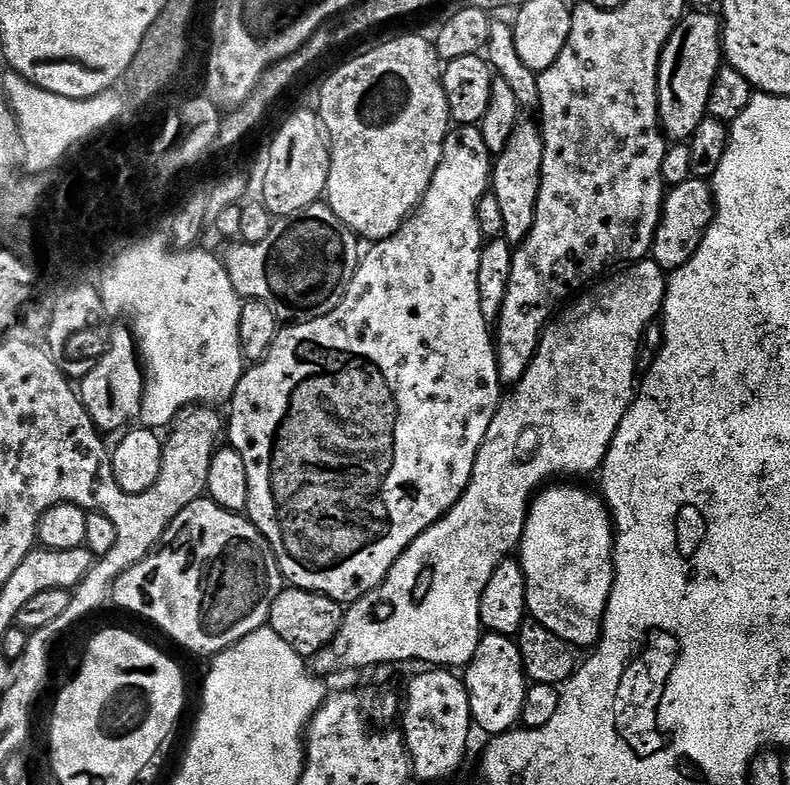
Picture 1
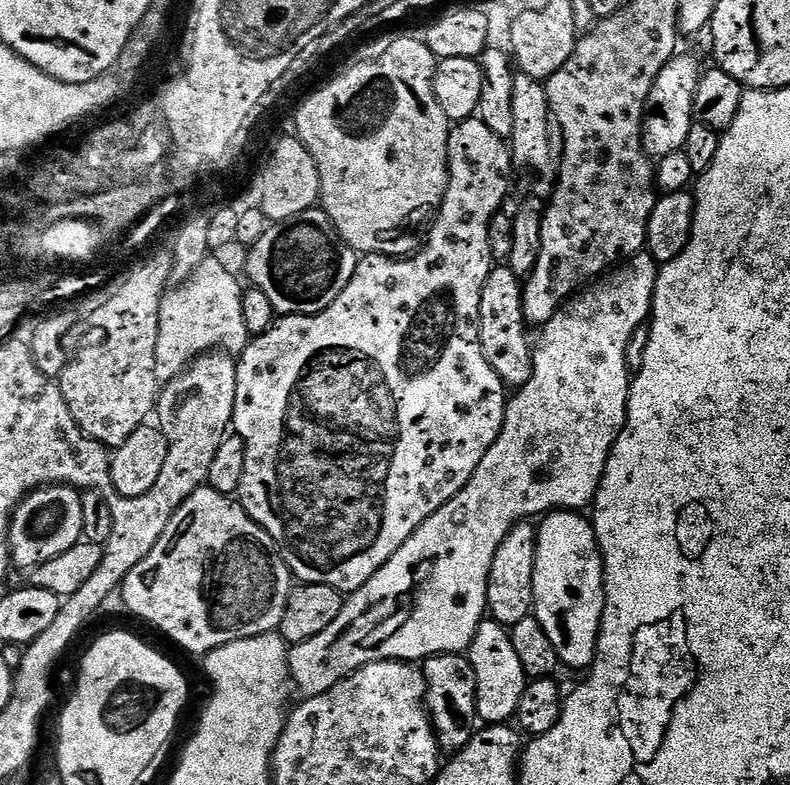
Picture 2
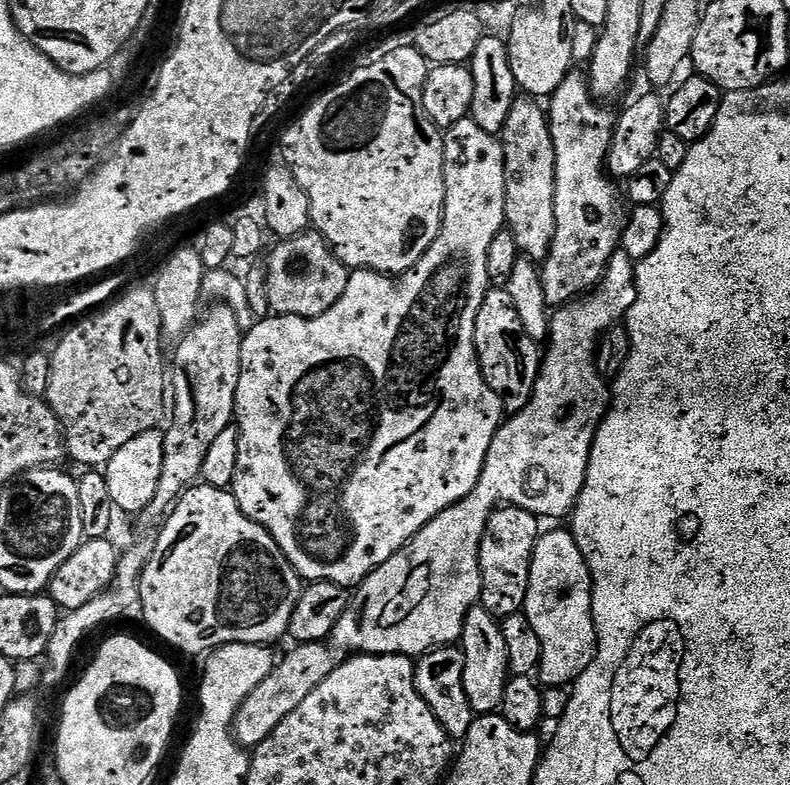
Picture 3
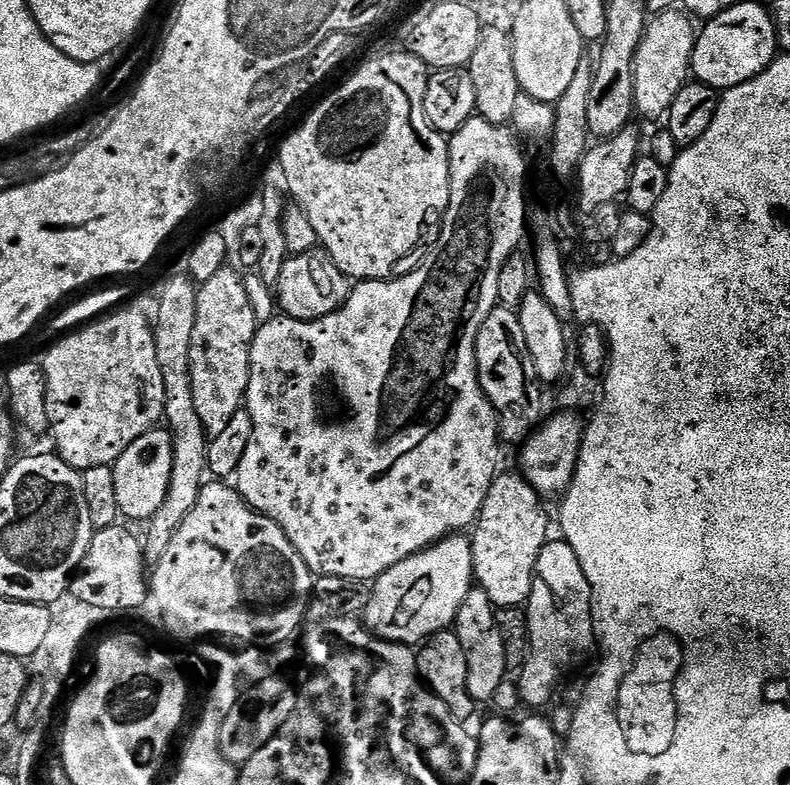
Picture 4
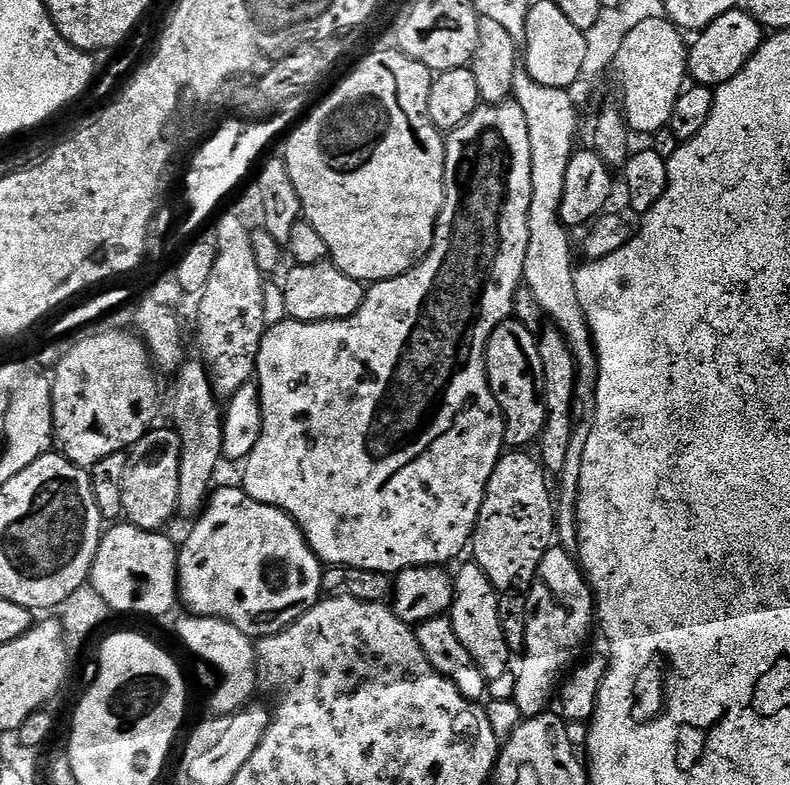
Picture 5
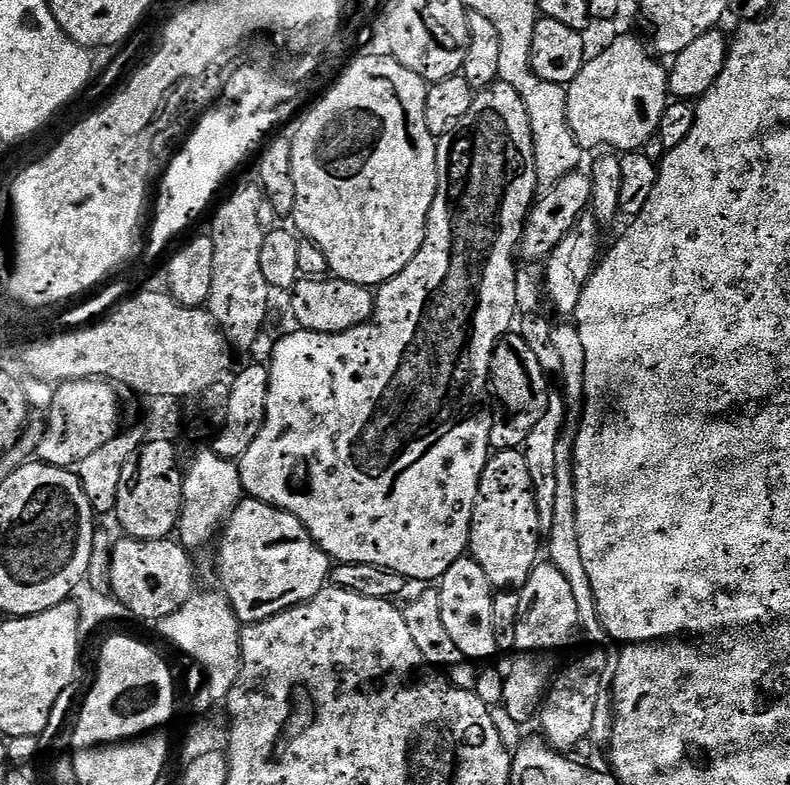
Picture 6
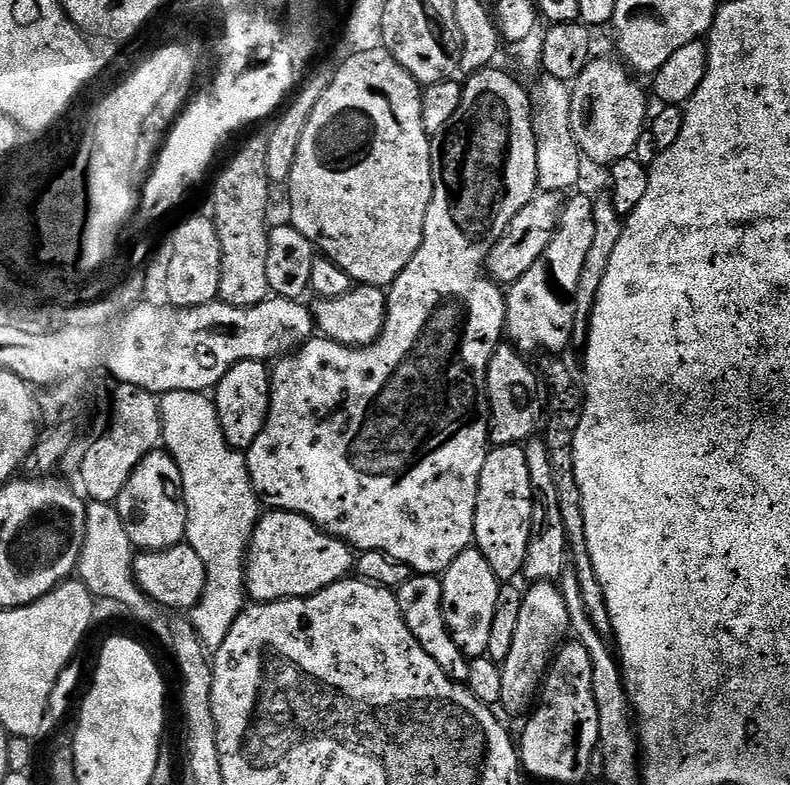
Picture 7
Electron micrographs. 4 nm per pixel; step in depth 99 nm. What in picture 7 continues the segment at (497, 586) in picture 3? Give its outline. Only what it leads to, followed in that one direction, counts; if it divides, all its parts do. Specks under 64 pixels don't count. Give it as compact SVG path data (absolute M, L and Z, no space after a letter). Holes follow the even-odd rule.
M501 444L489 451L482 466L480 489L474 510L474 544L490 562L497 578L515 581L521 575L532 529L534 489L528 453L519 444Z

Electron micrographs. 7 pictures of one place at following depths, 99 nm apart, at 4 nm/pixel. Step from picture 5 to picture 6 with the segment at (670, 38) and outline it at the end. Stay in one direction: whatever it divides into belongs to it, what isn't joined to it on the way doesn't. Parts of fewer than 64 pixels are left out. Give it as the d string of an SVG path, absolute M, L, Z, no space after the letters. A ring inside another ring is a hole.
M627 32L620 36L617 36L610 40L609 47L599 54L596 58L585 61L582 70L579 71L578 75L567 85L567 116L569 126L572 133L575 135L577 141L582 146L583 149L589 150L589 148L594 148L597 144L618 152L633 152L643 149L644 145L651 137L652 139L657 135L660 129L660 124L662 120L662 114L665 113L666 108L670 103L670 93L668 90L668 73L669 71L660 64L656 64L643 44L643 42L632 36L633 33Z

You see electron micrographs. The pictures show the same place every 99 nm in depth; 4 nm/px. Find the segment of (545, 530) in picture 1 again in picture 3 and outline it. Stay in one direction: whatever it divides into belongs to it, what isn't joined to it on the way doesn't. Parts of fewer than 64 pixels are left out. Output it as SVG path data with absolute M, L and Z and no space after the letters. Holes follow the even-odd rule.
M545 531L536 541L530 566L528 593L522 611L528 617L530 626L534 626L534 634L538 634L544 651L540 659L539 679L544 679L552 688L560 688L563 684L571 685L575 682L596 660L596 627L592 617L592 572L571 531L547 532Z

